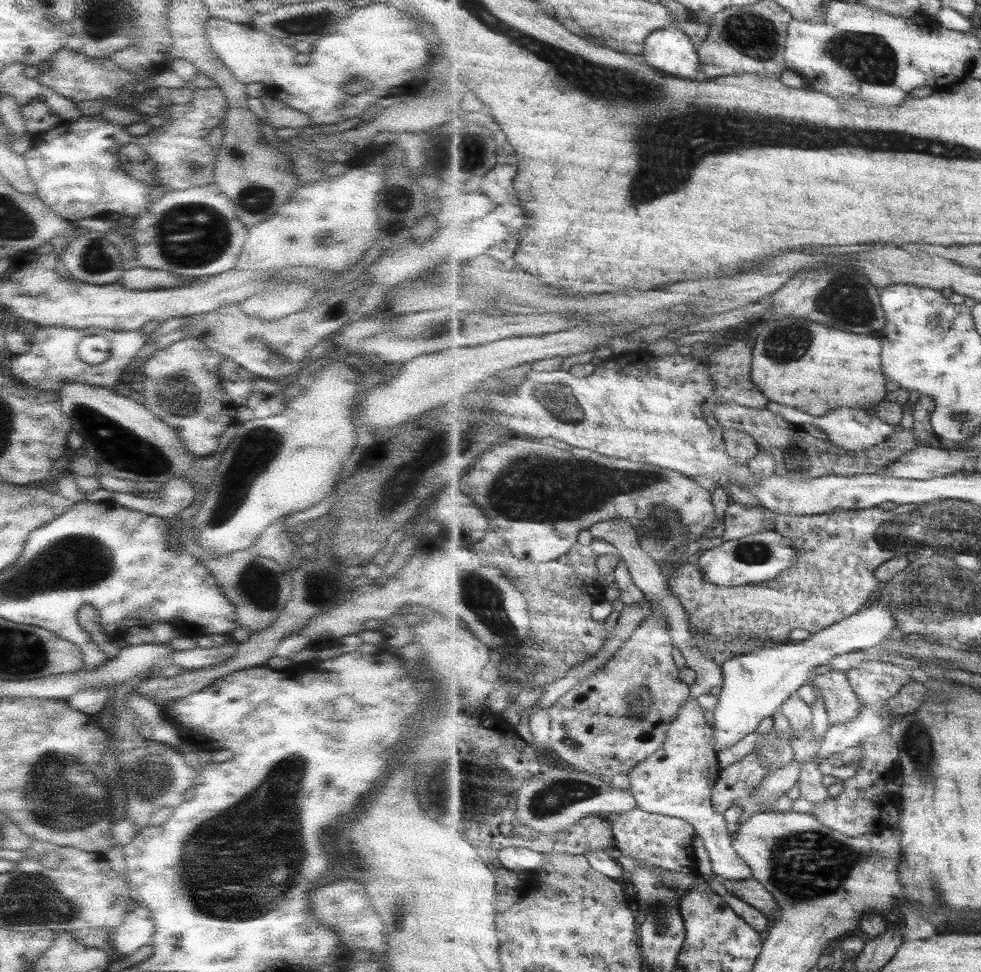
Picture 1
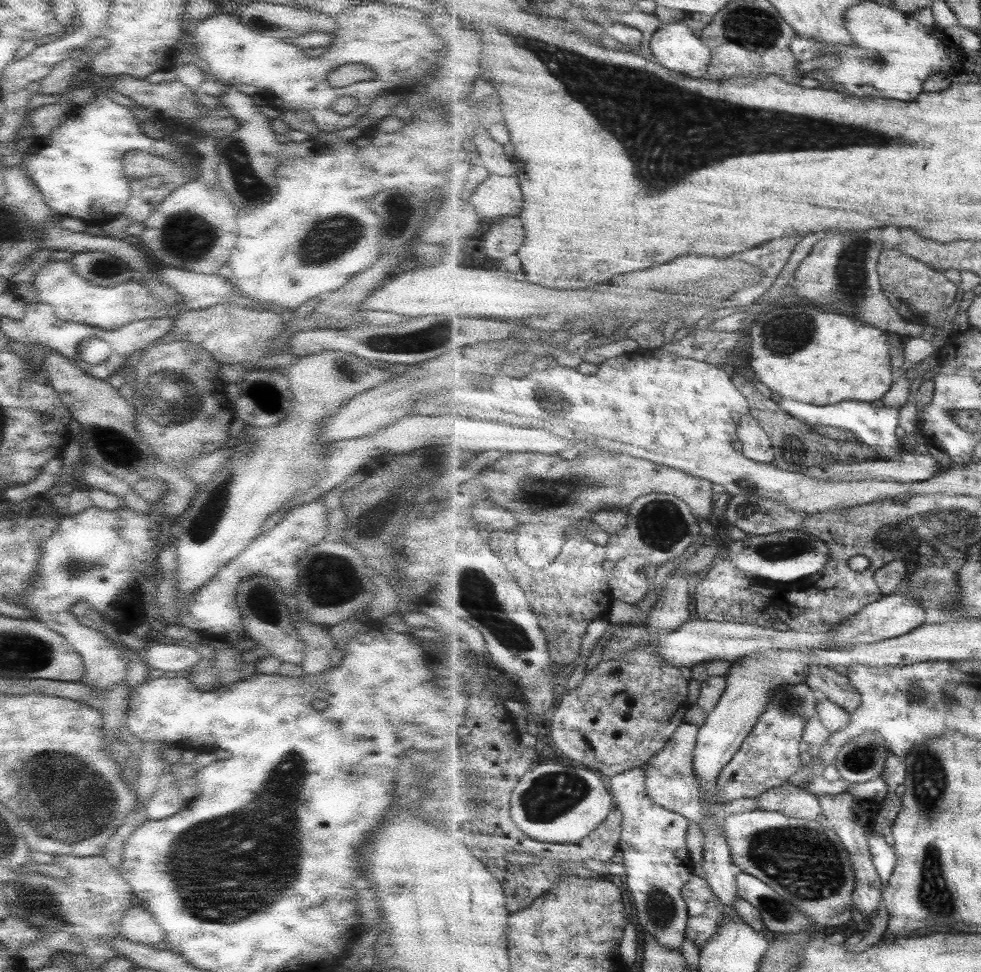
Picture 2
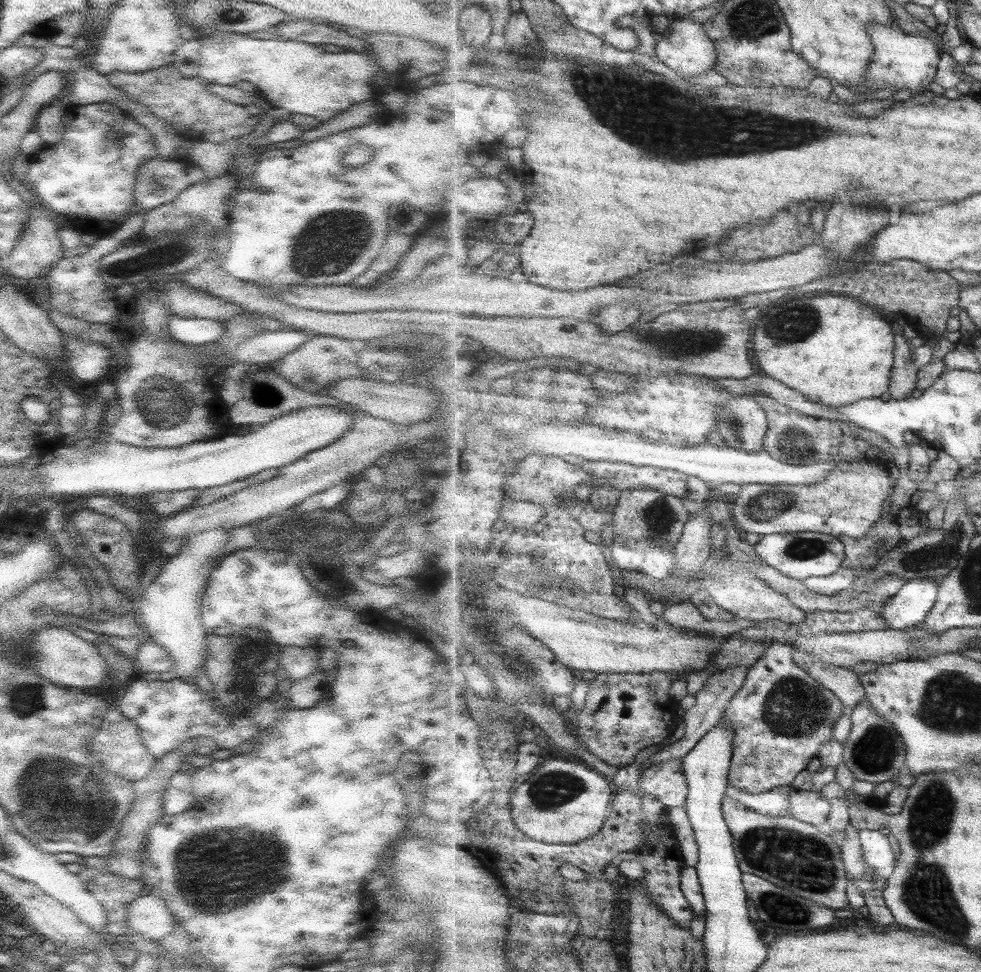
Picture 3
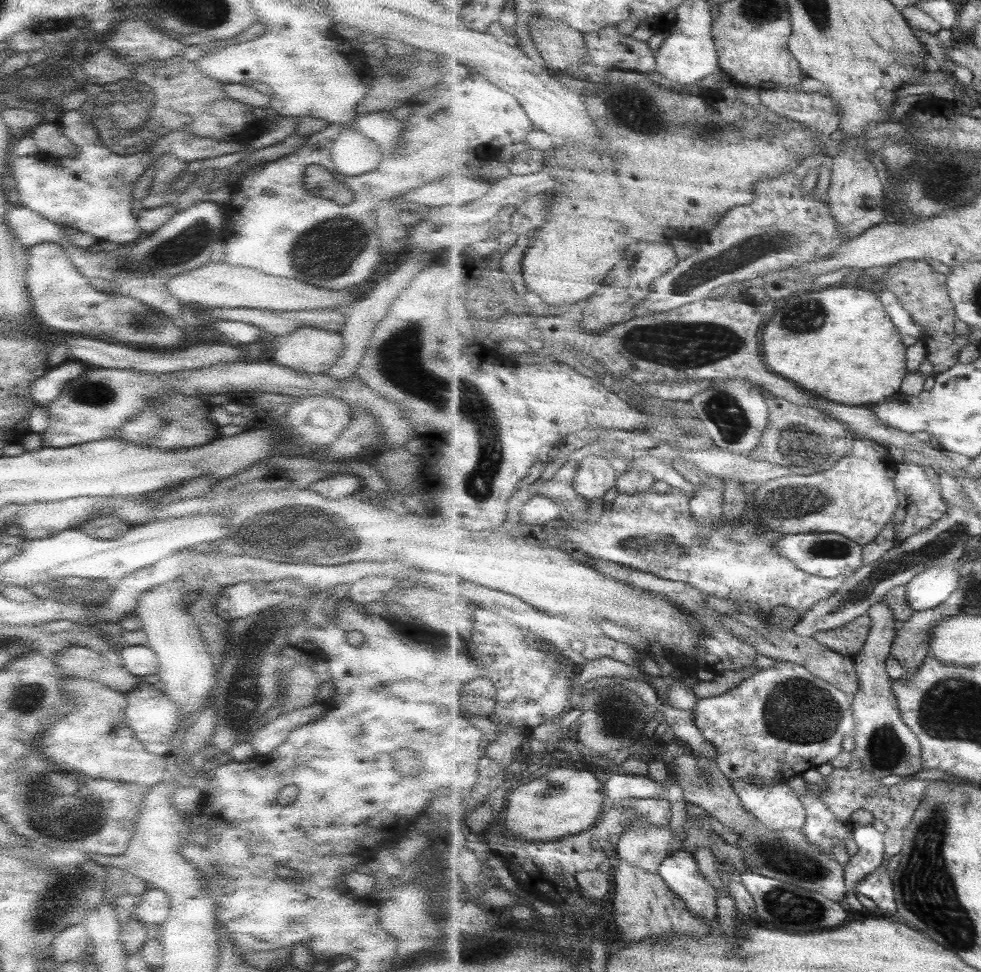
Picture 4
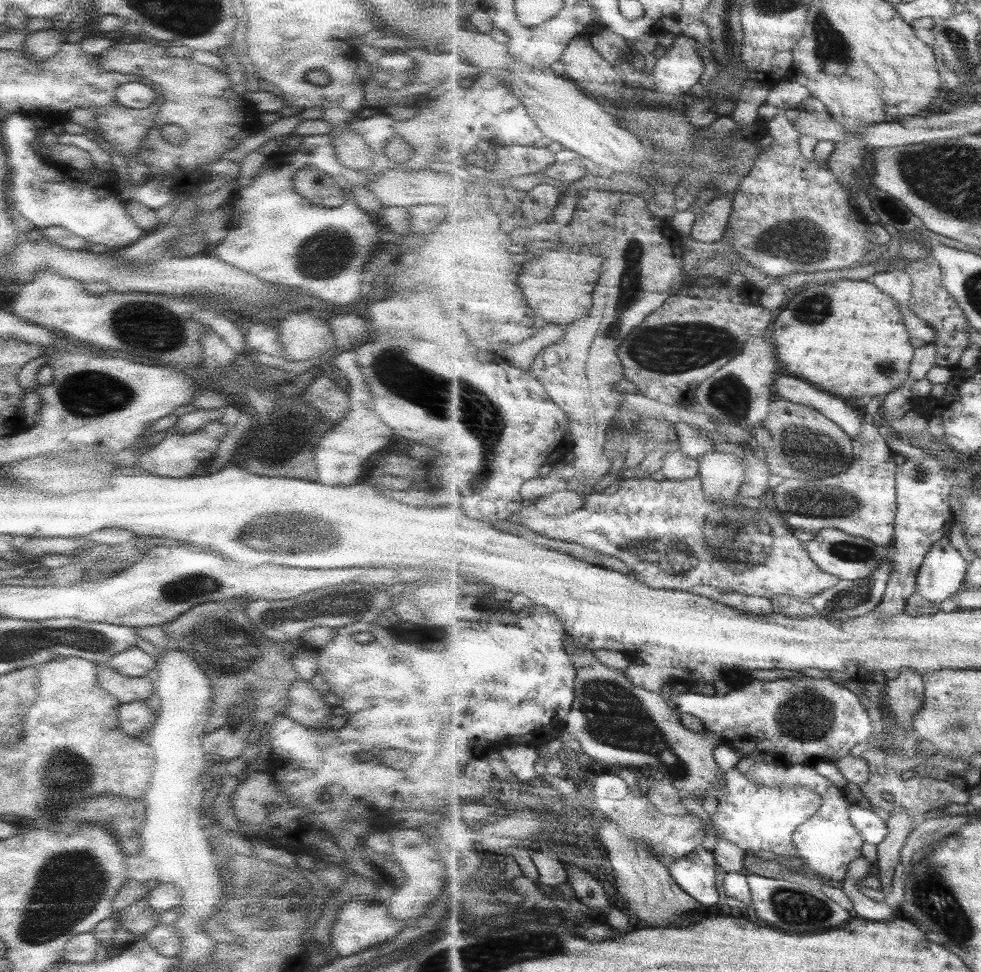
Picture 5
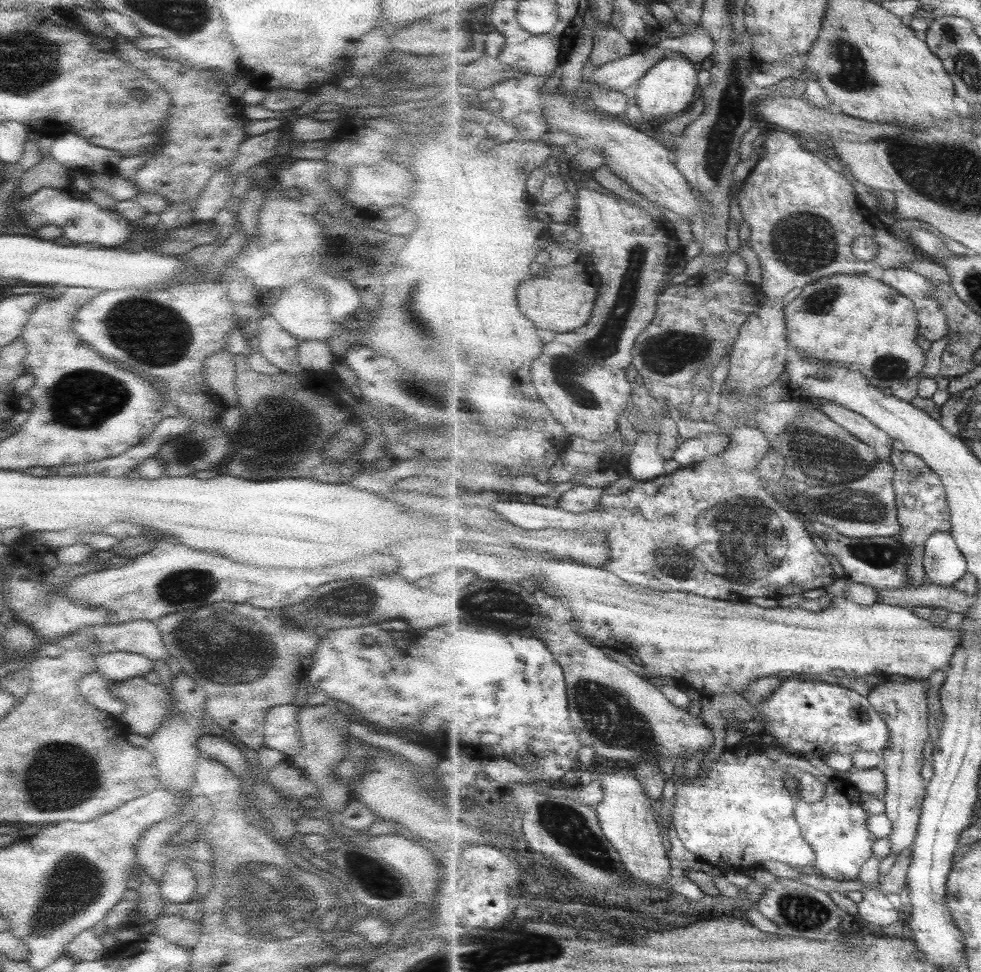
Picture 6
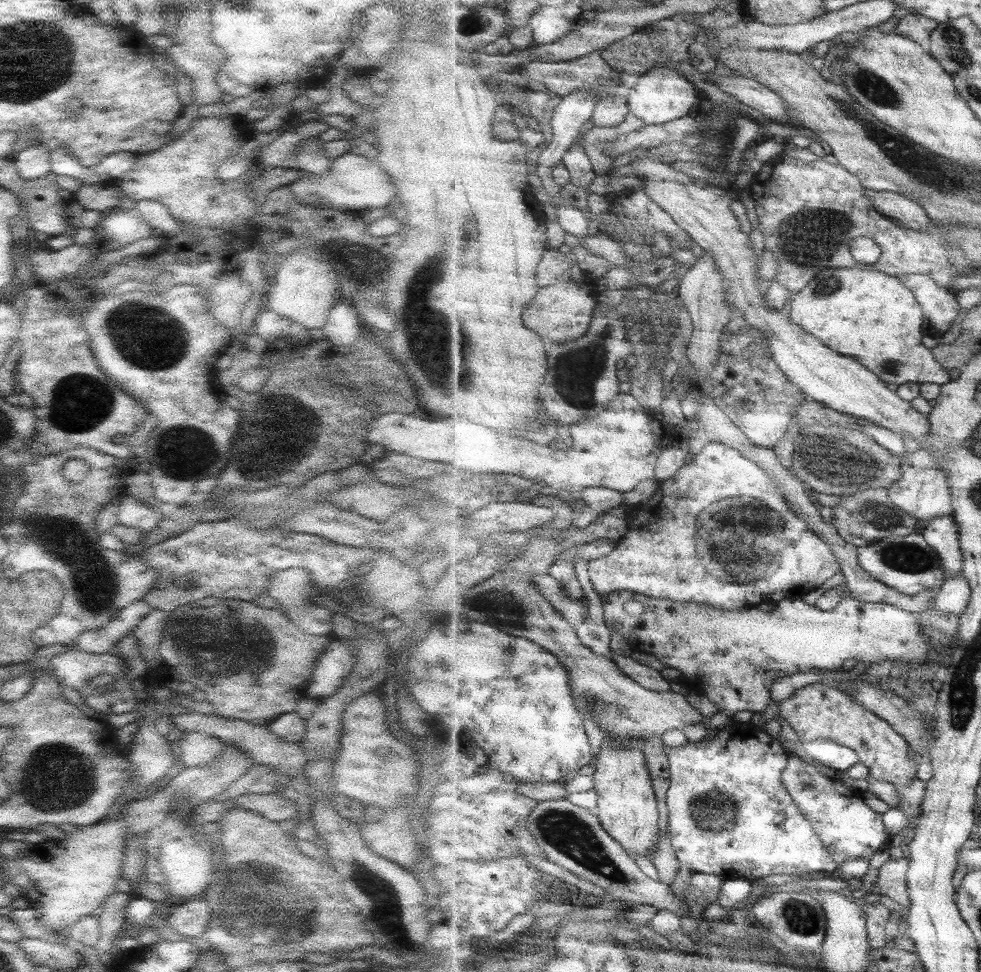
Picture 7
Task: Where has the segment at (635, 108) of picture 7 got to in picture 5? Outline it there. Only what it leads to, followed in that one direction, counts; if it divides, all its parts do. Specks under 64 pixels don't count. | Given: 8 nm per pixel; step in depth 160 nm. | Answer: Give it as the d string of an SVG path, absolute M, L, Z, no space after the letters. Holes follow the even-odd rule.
M683 34L666 41L666 53L657 60L651 74L654 80L653 89L643 94L646 100L665 105L673 105L677 101L686 101L688 92L693 86L701 82L701 76L705 70L705 62L699 54L697 41L695 37Z

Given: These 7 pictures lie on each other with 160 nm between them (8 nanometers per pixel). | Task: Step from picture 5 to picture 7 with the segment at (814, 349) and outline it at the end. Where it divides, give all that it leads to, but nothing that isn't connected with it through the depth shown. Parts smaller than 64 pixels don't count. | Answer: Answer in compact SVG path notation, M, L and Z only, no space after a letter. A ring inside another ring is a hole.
M879 269L822 270L806 288L792 296L788 317L807 334L843 352L843 356L859 360L887 383L900 386L907 382L919 385L951 382L951 373L938 361L932 349L923 345L925 316L915 294L899 278Z

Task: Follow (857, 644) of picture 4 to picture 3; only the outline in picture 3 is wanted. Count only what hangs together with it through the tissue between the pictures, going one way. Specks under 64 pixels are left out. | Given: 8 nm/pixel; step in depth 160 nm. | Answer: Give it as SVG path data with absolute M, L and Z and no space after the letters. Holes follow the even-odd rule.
M860 608L850 613L814 612L806 613L806 620L799 624L799 635L807 638L815 636L847 634L889 629L883 614L871 608Z

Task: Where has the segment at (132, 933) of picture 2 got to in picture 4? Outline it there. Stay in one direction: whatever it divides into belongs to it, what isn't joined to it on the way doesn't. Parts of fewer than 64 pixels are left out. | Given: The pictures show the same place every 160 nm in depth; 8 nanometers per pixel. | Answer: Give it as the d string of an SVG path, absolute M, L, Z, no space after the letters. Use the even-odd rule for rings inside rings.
M147 888L136 904L135 917L149 929L155 924L162 925L168 916L169 905L169 896L164 890Z

